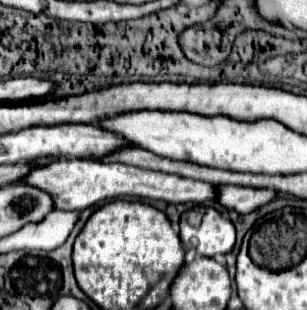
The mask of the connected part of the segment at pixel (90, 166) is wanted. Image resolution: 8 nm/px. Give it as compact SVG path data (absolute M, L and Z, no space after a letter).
M57 160L47 166L31 170L23 180L17 180L19 184L27 184L33 188L39 188L47 192L53 200L55 210L67 210L67 212L81 212L95 202L111 200L117 196L135 196L135 198L151 198L151 200L165 200L171 204L205 204L215 200L215 186L207 182L197 182L189 178L179 178L175 174L161 174L153 170L143 170L127 164L117 162L97 162L97 160Z

